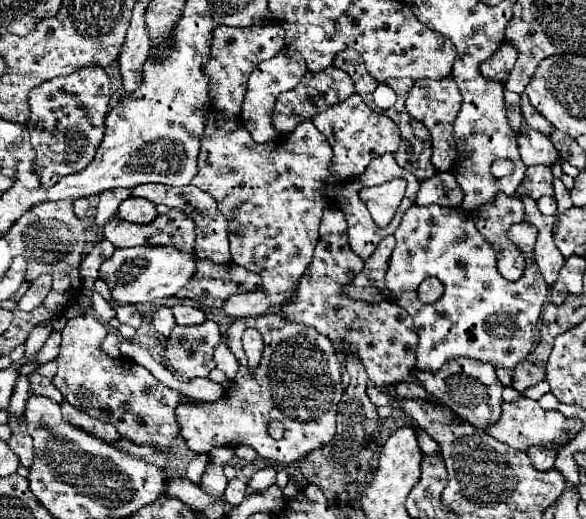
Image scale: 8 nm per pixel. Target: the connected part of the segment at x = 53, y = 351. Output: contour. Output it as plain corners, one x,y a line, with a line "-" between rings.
52,332
50,336
48,336
48,340
46,340
46,344
42,346
42,350
40,350
40,354
34,358
34,362
50,362
52,358
56,358
58,356
58,344
60,344
60,340
62,340
62,336
60,336
60,332

